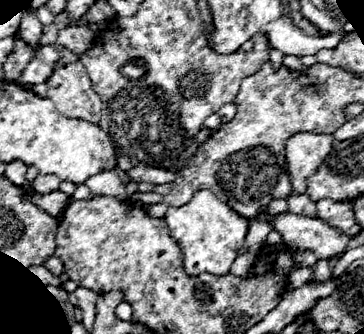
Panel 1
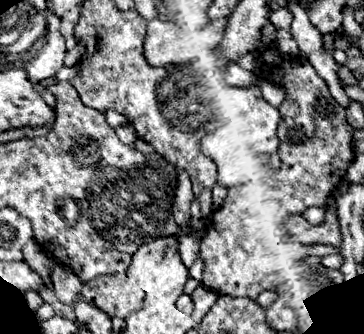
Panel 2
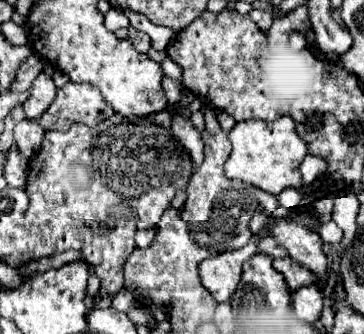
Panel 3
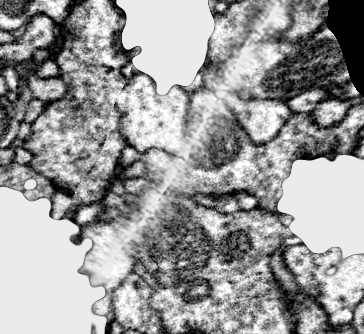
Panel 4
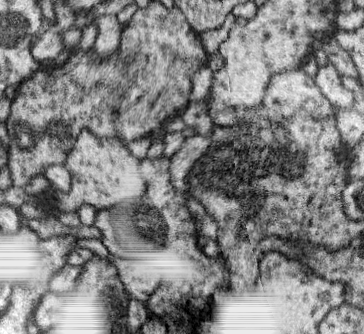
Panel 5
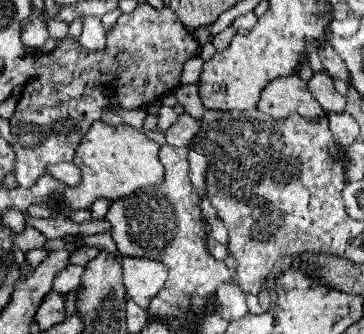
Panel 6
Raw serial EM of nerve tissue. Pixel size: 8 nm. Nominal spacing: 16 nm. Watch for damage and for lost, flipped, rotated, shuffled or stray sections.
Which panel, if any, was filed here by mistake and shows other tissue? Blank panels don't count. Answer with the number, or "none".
none

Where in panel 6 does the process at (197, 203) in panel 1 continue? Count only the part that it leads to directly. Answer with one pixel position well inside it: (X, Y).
(116, 159)

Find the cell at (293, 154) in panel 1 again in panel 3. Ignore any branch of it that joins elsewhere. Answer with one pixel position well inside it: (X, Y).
(219, 275)

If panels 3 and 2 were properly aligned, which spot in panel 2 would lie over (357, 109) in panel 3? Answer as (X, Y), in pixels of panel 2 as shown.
(338, 126)

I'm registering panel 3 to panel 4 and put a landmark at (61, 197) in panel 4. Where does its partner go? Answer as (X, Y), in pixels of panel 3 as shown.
(166, 35)

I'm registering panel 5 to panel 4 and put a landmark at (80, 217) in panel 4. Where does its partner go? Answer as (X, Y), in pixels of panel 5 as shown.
(204, 74)

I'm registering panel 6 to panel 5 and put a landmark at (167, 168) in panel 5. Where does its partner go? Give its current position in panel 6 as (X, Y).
(185, 157)

